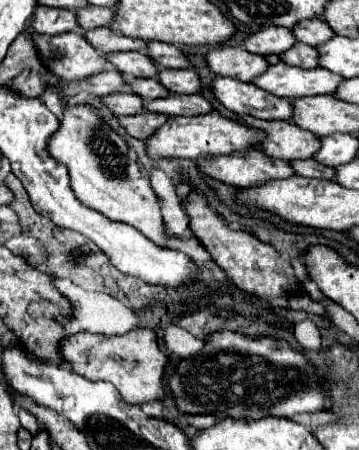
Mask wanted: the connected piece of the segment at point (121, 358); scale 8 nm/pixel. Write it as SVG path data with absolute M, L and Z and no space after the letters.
M137 329L119 337L107 337L97 333L77 333L63 339L63 359L73 365L73 371L89 381L109 381L117 387L121 397L129 403L161 401L165 397L163 375L169 365L169 357L157 345L157 333L151 329Z

